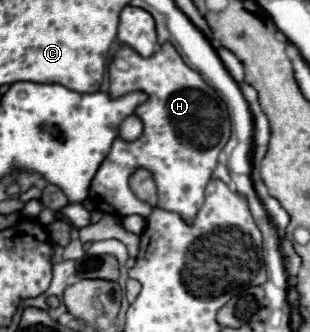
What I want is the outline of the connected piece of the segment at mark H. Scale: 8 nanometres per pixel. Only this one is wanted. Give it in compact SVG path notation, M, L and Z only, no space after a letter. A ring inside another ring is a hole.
M164 43L154 55L142 57L132 47L124 45L110 63L110 95L120 97L130 91L146 91L148 101L136 109L136 115L144 123L144 133L134 143L114 139L112 151L100 165L90 185L90 201L102 213L124 215L150 215L150 205L134 199L128 177L136 167L146 167L158 189L158 207L180 213L186 221L192 221L204 203L204 189L218 163L218 153L230 139L230 119L222 99L216 91L190 69L172 43Z

